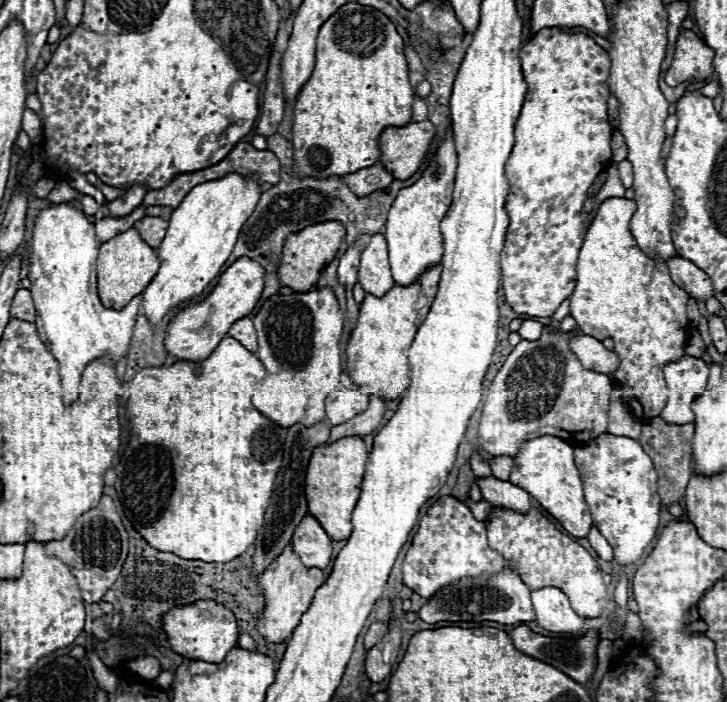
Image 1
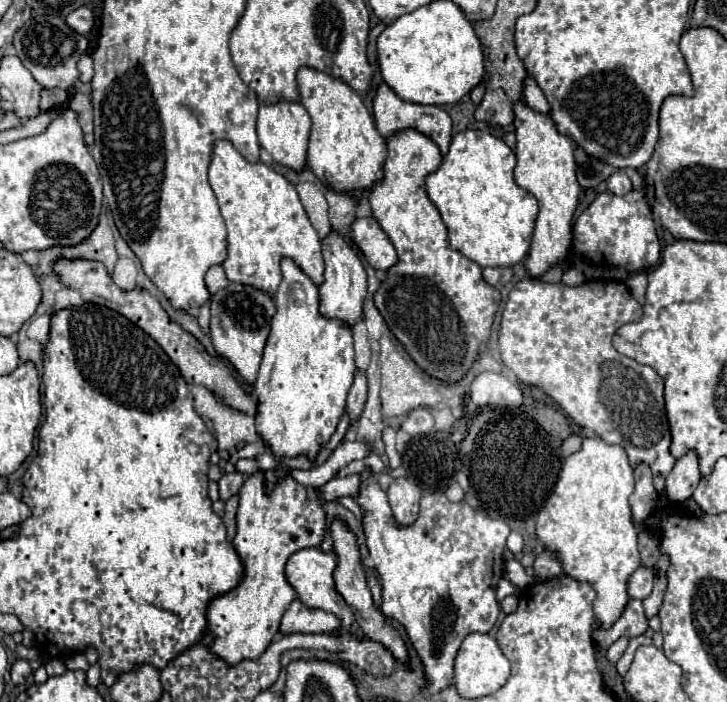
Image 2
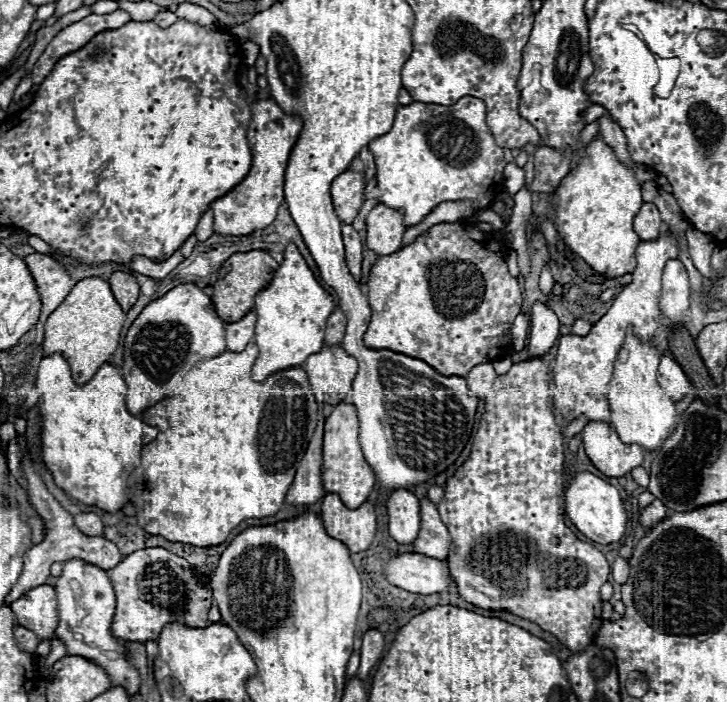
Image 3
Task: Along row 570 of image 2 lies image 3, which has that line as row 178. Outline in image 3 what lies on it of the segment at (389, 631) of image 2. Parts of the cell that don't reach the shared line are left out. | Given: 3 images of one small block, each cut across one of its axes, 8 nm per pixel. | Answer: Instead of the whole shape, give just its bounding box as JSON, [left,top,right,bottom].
[332,170,364,224]

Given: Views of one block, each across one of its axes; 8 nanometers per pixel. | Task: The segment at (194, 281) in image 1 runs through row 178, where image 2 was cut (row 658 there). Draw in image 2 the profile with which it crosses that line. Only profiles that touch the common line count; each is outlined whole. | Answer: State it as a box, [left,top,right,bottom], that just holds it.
[206,472,324,662]

